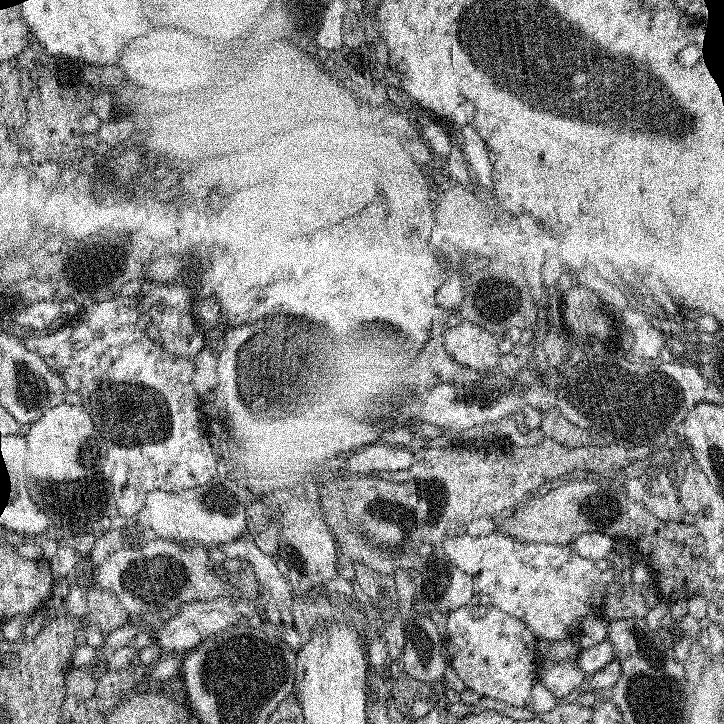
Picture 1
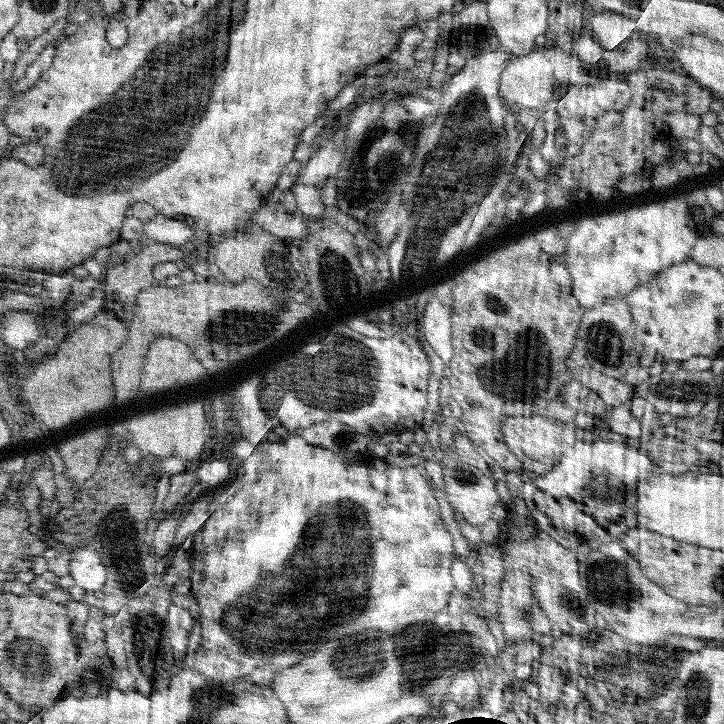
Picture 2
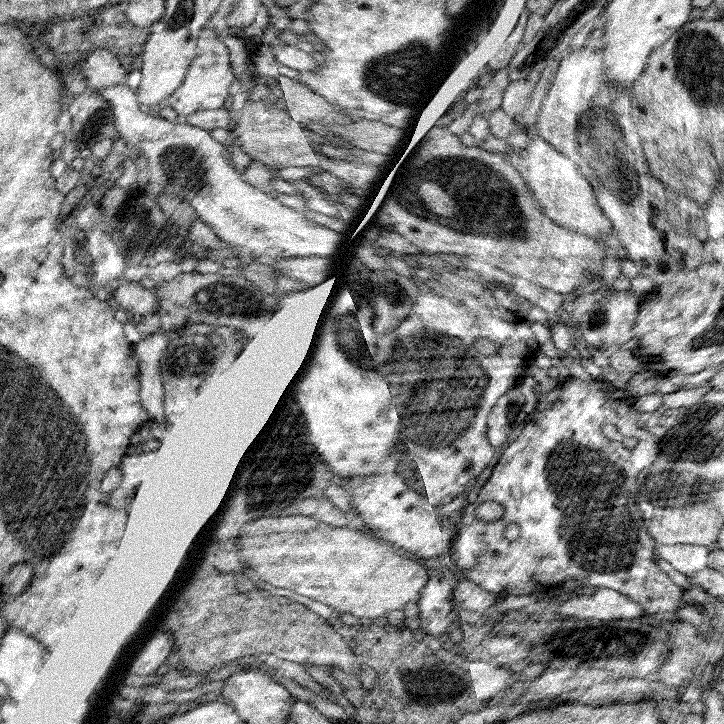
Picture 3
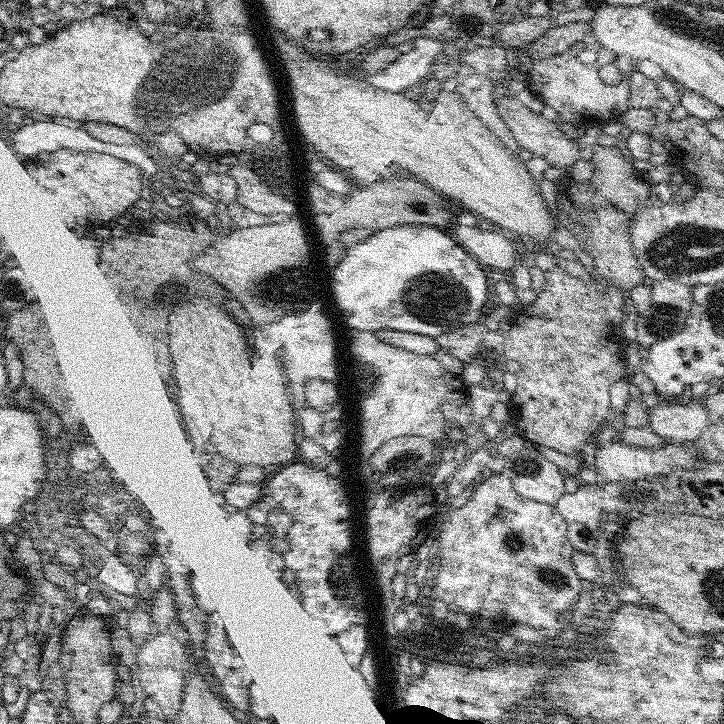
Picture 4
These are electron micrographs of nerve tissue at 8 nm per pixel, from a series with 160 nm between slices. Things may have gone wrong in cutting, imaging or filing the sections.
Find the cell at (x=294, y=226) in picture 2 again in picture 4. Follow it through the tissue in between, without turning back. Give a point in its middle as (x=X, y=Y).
(x=222, y=188)

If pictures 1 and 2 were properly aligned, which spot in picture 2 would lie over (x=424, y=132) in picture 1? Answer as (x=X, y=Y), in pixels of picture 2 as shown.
(x=130, y=257)

